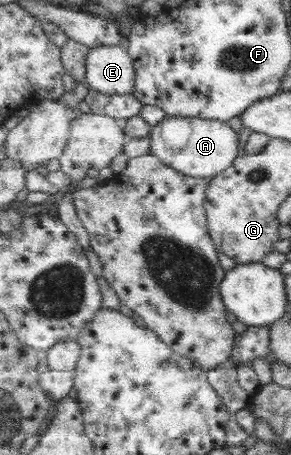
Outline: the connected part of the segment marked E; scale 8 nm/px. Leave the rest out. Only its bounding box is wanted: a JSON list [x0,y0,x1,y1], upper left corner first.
[85,46,136,95]

